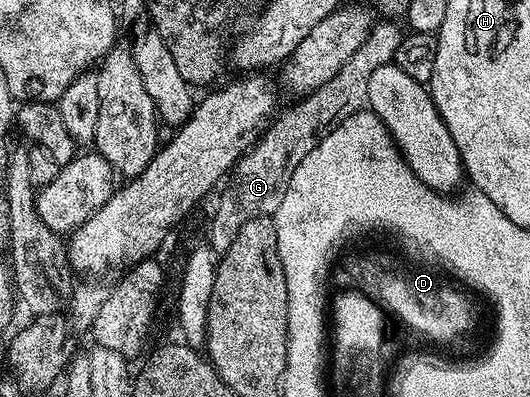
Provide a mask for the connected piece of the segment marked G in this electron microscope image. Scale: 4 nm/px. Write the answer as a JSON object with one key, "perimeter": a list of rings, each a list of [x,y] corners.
{"perimeter":[[[381,23],[369,33],[363,46],[359,46],[359,50],[351,54],[343,70],[339,70],[339,74],[335,74],[331,82],[319,86],[319,90],[309,96],[300,97],[294,103],[297,104],[294,108],[287,109],[285,113],[282,111],[266,127],[257,143],[237,161],[227,183],[220,189],[221,197],[218,198],[217,205],[213,208],[213,217],[209,220],[207,243],[214,253],[225,252],[227,246],[235,242],[235,234],[239,234],[239,230],[243,230],[244,224],[251,222],[251,218],[276,214],[279,202],[283,202],[283,194],[287,194],[287,182],[291,182],[291,174],[295,174],[295,166],[299,166],[299,162],[303,162],[303,158],[307,158],[307,154],[311,154],[311,150],[315,150],[315,146],[319,146],[319,142],[323,142],[323,138],[327,138],[327,134],[331,134],[335,126],[347,122],[351,114],[366,107],[371,74],[375,74],[379,66],[392,61],[403,35],[402,29],[393,25],[396,23]]]}

